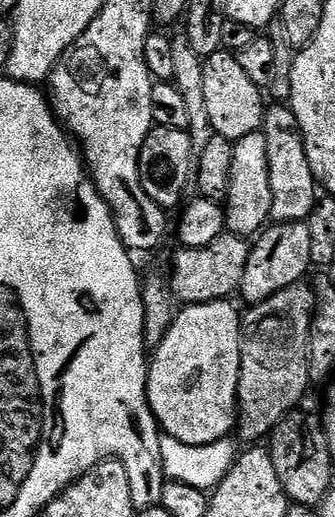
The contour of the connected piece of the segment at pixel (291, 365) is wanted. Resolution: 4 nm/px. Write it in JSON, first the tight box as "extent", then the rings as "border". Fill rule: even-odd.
{"extent":[235,280,315,444],"border":[[[302,280],[291,284],[291,288],[283,288],[283,292],[275,292],[267,300],[250,305],[249,311],[244,311],[241,320],[241,371],[239,372],[239,388],[237,389],[237,420],[235,434],[238,434],[245,444],[257,444],[268,439],[275,427],[287,415],[294,413],[305,394],[305,389],[311,386],[309,380],[309,357],[307,344],[313,319],[313,304],[315,296],[313,287],[308,281]]]}

